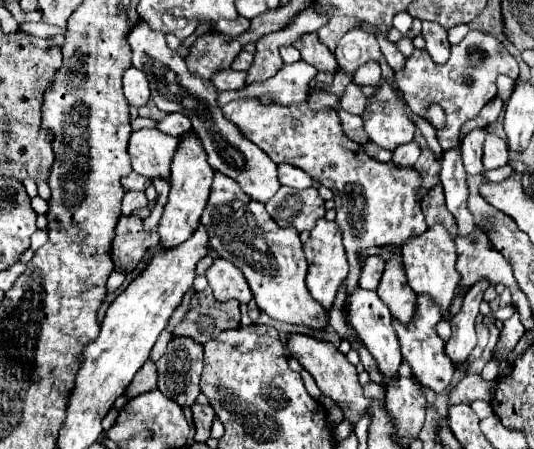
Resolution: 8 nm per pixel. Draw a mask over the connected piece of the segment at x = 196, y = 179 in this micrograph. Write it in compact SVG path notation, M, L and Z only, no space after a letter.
M192 133L186 135L182 139L182 145L178 145L178 153L174 153L172 175L170 175L170 197L168 203L164 205L164 213L158 223L158 235L166 249L180 245L186 241L186 237L194 235L196 227L200 225L202 211L206 209L208 203L212 177L214 177L214 169L206 161L206 151L202 143Z

